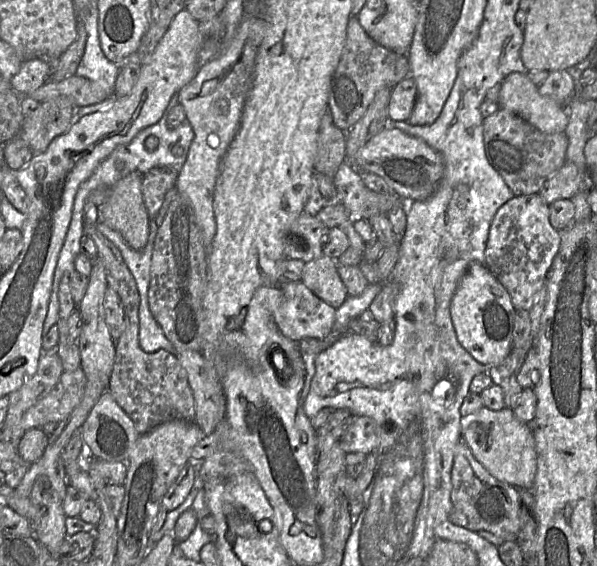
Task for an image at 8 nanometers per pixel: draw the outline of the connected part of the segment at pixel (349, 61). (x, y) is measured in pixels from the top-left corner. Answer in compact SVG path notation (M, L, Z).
M351 16L345 45L329 89L329 109L334 124L344 132L348 132L364 116L379 90L392 89L410 74L407 54L397 53L376 43L363 29L357 16Z

